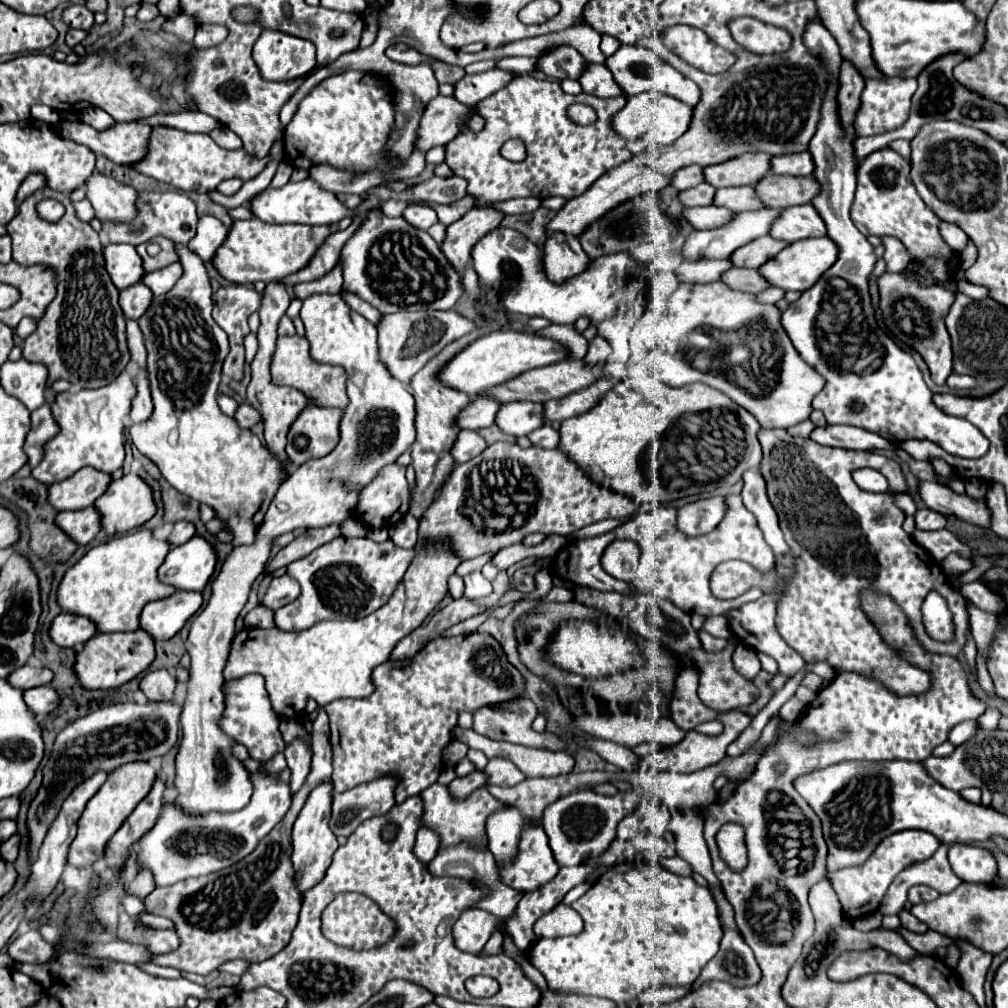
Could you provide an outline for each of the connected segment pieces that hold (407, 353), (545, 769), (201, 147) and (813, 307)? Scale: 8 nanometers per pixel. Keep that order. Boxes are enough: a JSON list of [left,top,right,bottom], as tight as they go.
[[379,311,475,385],[453,727,575,777],[133,127,271,193],[781,19,989,459]]

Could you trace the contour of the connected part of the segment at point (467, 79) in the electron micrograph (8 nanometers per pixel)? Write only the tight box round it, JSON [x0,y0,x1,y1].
[453,69,513,107]

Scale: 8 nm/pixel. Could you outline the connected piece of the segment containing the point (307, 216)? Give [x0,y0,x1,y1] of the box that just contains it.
[249,179,355,225]

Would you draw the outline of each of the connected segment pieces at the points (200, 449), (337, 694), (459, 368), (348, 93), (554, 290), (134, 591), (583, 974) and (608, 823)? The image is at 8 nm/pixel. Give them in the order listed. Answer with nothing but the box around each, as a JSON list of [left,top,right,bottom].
[[129,245,287,545],[223,541,461,717],[439,329,569,395],[285,71,393,171],[473,227,637,325],[57,529,177,633],[529,861,723,1003],[543,791,635,867]]

